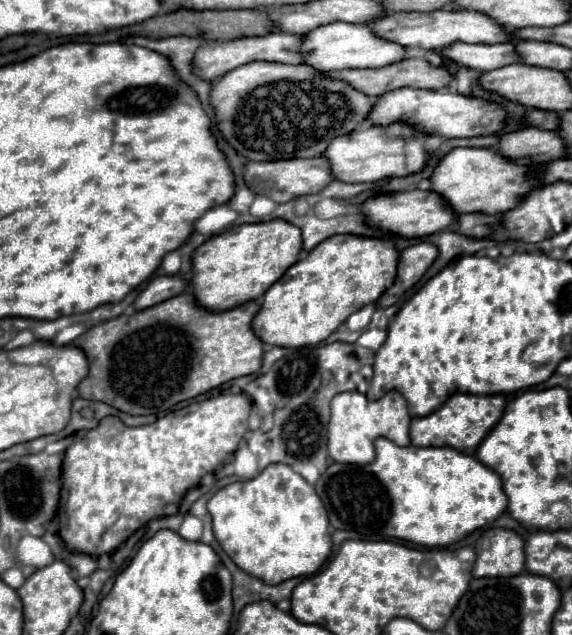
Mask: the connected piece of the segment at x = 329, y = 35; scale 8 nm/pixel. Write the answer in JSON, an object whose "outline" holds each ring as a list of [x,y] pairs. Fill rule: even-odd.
{"outline":[[[329,23],[305,35],[305,63],[313,65],[315,69],[321,69],[323,73],[339,71],[347,67],[379,69],[379,67],[403,61],[405,57],[407,57],[407,49],[403,45],[375,35],[371,25]]]}

